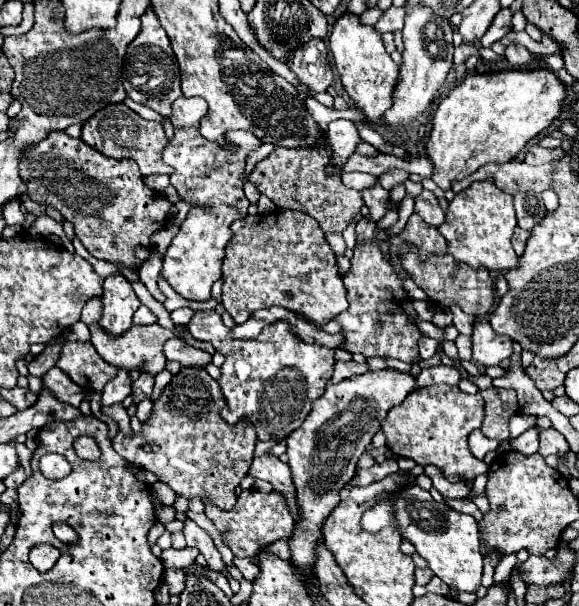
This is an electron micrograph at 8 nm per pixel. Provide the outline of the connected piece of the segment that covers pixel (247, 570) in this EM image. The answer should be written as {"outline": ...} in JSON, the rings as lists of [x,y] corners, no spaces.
{"outline":[[[246,557],[246,559],[234,559],[234,565],[242,571],[242,575],[248,579],[248,581],[252,581],[254,579],[254,575],[258,575],[258,561],[256,561],[256,557]]]}

